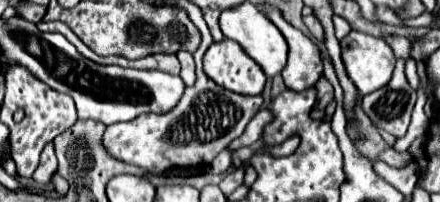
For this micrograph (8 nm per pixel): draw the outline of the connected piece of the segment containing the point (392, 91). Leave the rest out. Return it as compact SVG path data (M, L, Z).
M402 60L396 64L392 80L384 88L366 94L362 100L362 108L374 126L378 130L390 132L396 138L402 138L406 134L414 104L416 90L412 90L404 78Z

